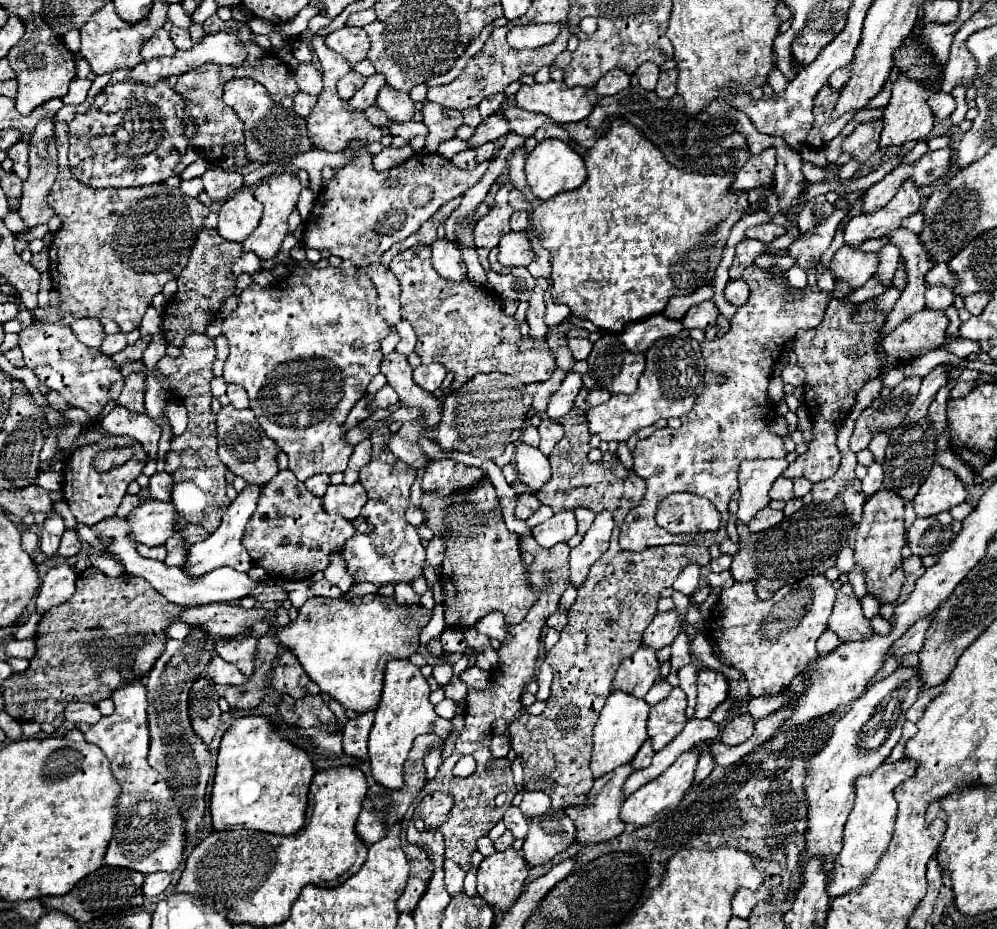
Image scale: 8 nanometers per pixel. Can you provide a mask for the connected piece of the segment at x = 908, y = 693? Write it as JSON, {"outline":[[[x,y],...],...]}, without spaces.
{"outline":[[[899,667],[895,669],[891,675],[887,675],[883,681],[879,683],[871,683],[861,697],[857,697],[851,705],[851,709],[835,723],[833,727],[833,735],[829,739],[829,743],[807,761],[807,779],[805,779],[805,795],[807,795],[807,803],[809,803],[809,811],[807,811],[807,833],[805,833],[805,853],[807,855],[821,855],[823,857],[823,869],[831,871],[833,867],[833,857],[839,853],[841,849],[841,833],[843,833],[843,825],[847,821],[847,815],[851,811],[853,799],[855,799],[855,781],[861,775],[873,773],[883,759],[891,753],[891,749],[897,745],[897,741],[901,739],[901,729],[905,723],[905,713],[907,709],[917,701],[917,695],[923,687],[923,681],[919,677],[919,669],[917,667]]]}

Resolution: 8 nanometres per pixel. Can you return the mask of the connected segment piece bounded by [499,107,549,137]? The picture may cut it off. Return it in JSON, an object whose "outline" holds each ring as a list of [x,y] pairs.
{"outline":[[[519,107],[501,109],[499,113],[501,113],[503,117],[507,117],[509,131],[511,131],[511,133],[517,133],[517,135],[521,135],[521,137],[533,135],[545,121],[549,121],[549,119],[543,117],[543,115],[529,113],[529,111],[523,111],[523,109],[519,109]]]}

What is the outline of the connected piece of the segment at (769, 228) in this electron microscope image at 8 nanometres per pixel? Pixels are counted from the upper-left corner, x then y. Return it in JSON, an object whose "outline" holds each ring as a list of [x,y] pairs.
{"outline":[[[765,223],[765,225],[757,225],[757,227],[751,227],[745,231],[745,235],[749,239],[759,239],[763,243],[771,243],[775,241],[777,237],[781,237],[785,233],[785,227],[779,227],[779,225],[773,225],[773,223]]]}

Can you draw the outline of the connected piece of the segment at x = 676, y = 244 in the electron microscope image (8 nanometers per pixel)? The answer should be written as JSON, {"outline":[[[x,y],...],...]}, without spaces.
{"outline":[[[611,121],[611,129],[607,129],[607,133],[603,133],[603,137],[599,137],[599,141],[595,141],[595,145],[591,149],[587,149],[587,153],[583,155],[585,167],[587,167],[587,179],[583,187],[571,189],[571,191],[561,191],[555,197],[543,201],[535,211],[533,211],[533,227],[543,235],[543,247],[549,249],[551,253],[551,295],[557,303],[565,303],[573,315],[589,319],[591,323],[595,323],[599,329],[609,331],[609,333],[621,333],[621,327],[625,323],[633,323],[633,321],[641,321],[647,319],[651,315],[661,313],[661,309],[665,309],[669,297],[673,295],[691,295],[695,289],[699,289],[701,285],[709,283],[713,279],[713,273],[721,261],[727,237],[731,233],[731,227],[743,217],[743,211],[747,213],[747,199],[735,199],[737,195],[731,195],[731,183],[733,183],[733,175],[721,175],[717,179],[717,175],[701,175],[701,173],[685,173],[683,169],[673,167],[661,153],[661,149],[657,149],[657,145],[653,145],[651,141],[647,141],[647,137],[643,137],[643,133],[639,133],[639,129],[635,129],[629,121]]]}

